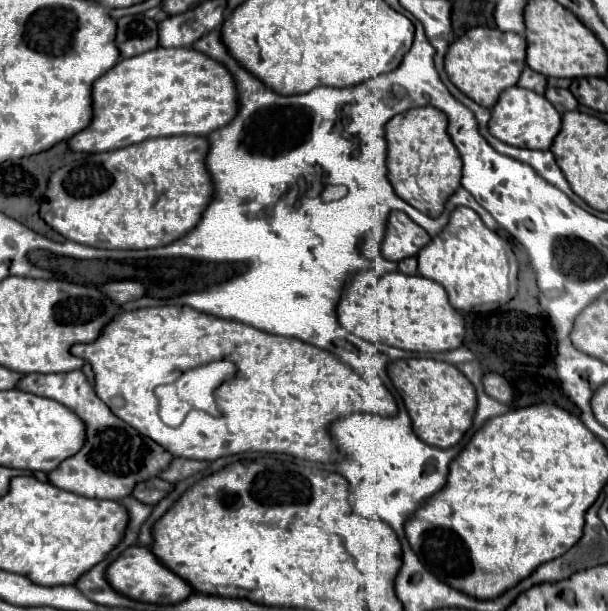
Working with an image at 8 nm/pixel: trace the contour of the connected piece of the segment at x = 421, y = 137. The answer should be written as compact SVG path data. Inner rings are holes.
M416 107L394 115L386 123L388 179L398 197L418 211L438 217L444 201L460 187L462 161L446 133L448 119L434 107Z

